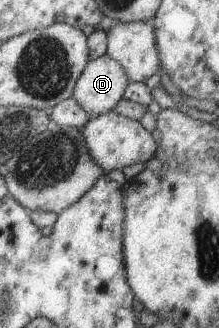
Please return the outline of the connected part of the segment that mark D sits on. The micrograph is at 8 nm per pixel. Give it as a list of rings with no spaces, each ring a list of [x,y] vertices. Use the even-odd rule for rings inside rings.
[[[103,54],[88,59],[76,80],[71,97],[90,118],[94,118],[100,113],[112,111],[116,102],[124,98],[123,92],[127,84],[120,63]]]

